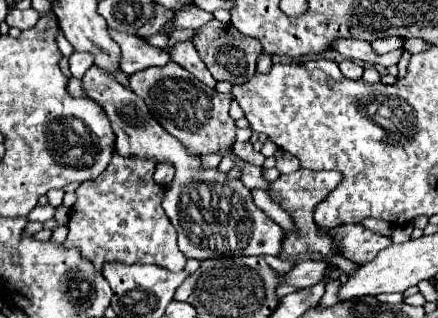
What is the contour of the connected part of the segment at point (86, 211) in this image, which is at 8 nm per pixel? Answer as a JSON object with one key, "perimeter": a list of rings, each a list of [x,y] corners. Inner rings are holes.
{"perimeter":[[[113,155],[109,167],[95,179],[85,181],[77,189],[77,203],[71,207],[69,235],[65,247],[79,247],[97,271],[105,261],[123,263],[155,263],[159,267],[181,271],[185,255],[177,247],[177,231],[167,219],[161,201],[165,187],[153,181],[155,163]]]}

